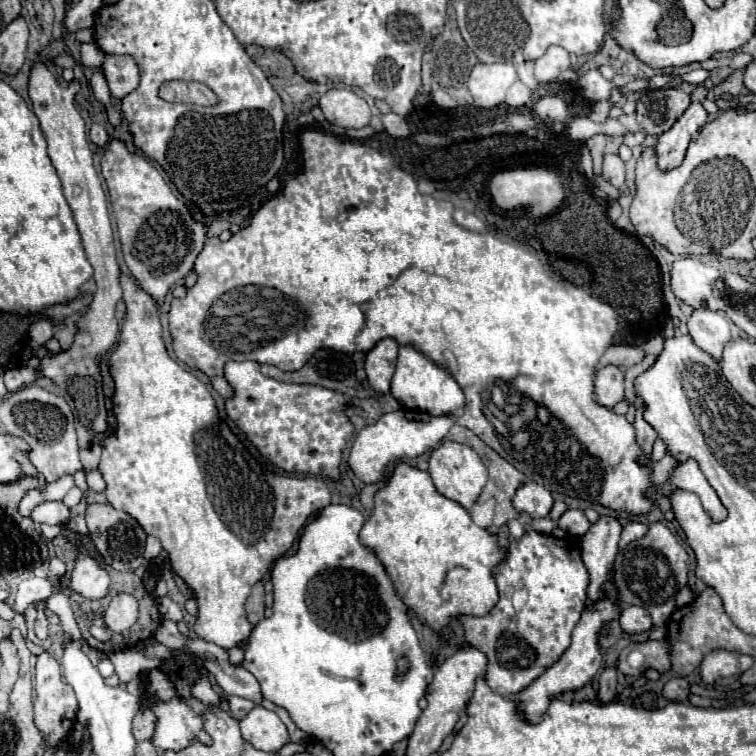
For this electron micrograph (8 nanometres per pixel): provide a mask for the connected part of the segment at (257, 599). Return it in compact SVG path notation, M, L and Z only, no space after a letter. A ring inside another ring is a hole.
M258 582L252 588L252 594L248 596L248 602L246 602L246 614L252 624L258 624L264 618L264 586L262 586L262 582Z

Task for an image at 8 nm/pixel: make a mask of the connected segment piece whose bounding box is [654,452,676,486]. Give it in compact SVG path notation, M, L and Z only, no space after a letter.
M666 452L666 456L654 466L654 484L656 484L656 486L660 486L662 482L666 482L668 470L670 470L674 464L676 464L676 462L674 462L674 456L672 456L670 452Z

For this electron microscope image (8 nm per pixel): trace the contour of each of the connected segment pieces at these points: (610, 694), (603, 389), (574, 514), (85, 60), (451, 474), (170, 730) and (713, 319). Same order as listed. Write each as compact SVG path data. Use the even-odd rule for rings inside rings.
M608 666L600 674L600 692L598 700L600 702L612 702L616 696L616 666Z
M608 364L596 374L596 400L602 406L614 406L624 398L624 372L620 366Z
M566 510L566 512L560 516L558 526L560 526L562 530L566 530L568 534L572 534L572 536L582 536L582 534L588 532L590 522L588 522L588 518L584 516L582 510Z
M83 43L80 47L81 63L85 68L101 67L105 54L93 43Z
M446 440L436 450L432 450L428 472L430 472L438 492L450 500L462 504L466 510L470 510L472 504L478 500L478 496L488 480L488 470L484 466L482 458L470 446L460 444L460 442L452 442L452 440Z
M172 698L170 702L154 702L154 712L158 716L156 732L152 744L160 750L182 750L192 738L210 744L210 736L202 730L202 718L188 708L182 700Z
M694 310L688 320L688 332L692 340L716 362L722 360L722 350L732 340L728 320L720 312L712 310Z

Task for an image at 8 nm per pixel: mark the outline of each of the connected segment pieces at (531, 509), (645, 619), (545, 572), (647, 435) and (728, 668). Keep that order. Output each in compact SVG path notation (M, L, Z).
M526 482L524 486L520 486L516 490L516 494L512 498L514 510L520 514L528 514L530 518L548 516L552 504L554 504L554 500L552 500L550 492L536 482Z
M626 606L618 618L620 626L624 632L628 634L640 634L640 632L648 632L652 626L650 614L640 608L640 606Z
M522 518L510 520L508 528L510 528L508 558L496 568L496 584L500 590L498 604L482 618L476 616L460 618L460 624L466 630L466 640L488 656L486 684L500 696L510 694L514 696L526 686L530 686L538 676L542 676L546 668L550 668L568 650L572 630L578 624L580 614L584 610L586 586L590 580L576 544L570 544L568 540L554 538L548 534L540 534Z
M644 404L642 406L638 406L638 410L636 410L636 420L634 420L634 426L636 426L636 434L638 434L638 444L640 444L640 448L644 450L644 462L648 462L648 454L652 452L652 444L654 444L654 440L656 440L656 432L654 432L654 428L644 420Z
M714 650L704 656L700 664L700 676L706 684L714 684L720 678L732 678L732 676L738 678L750 666L752 666L750 656L728 650Z

